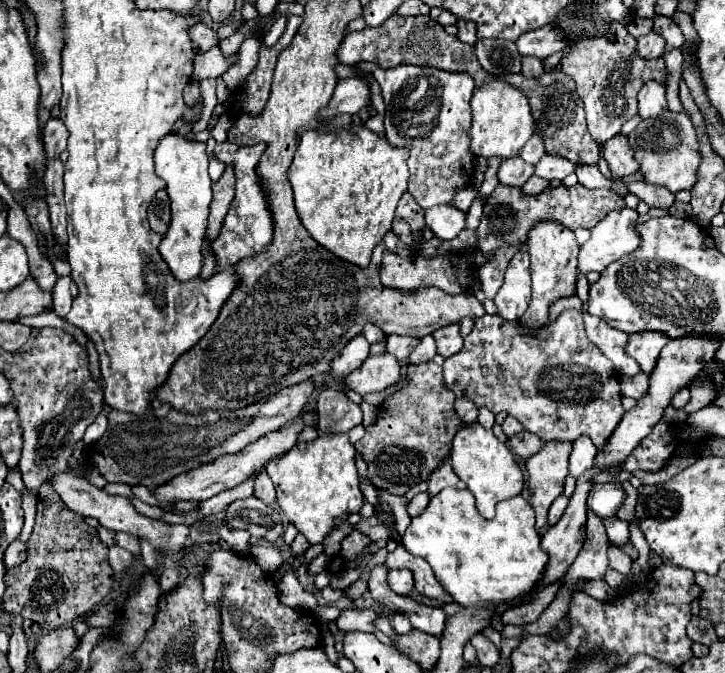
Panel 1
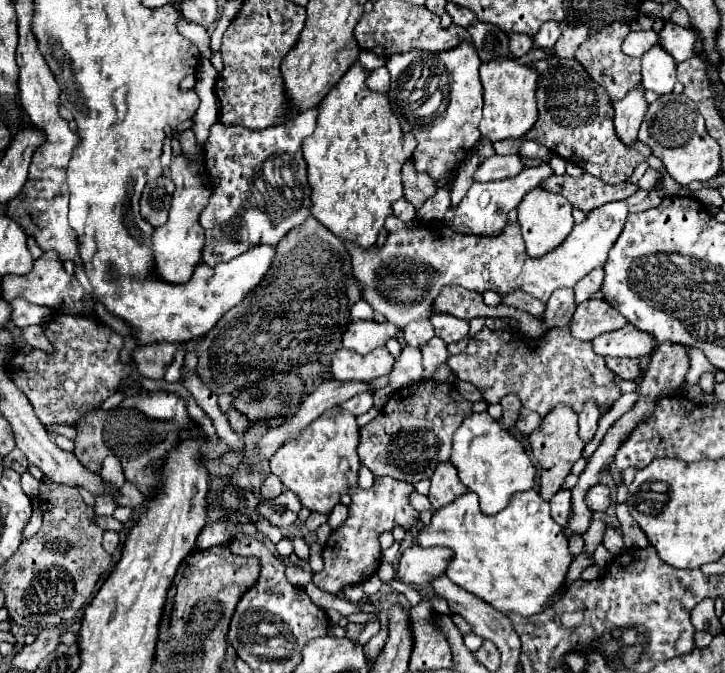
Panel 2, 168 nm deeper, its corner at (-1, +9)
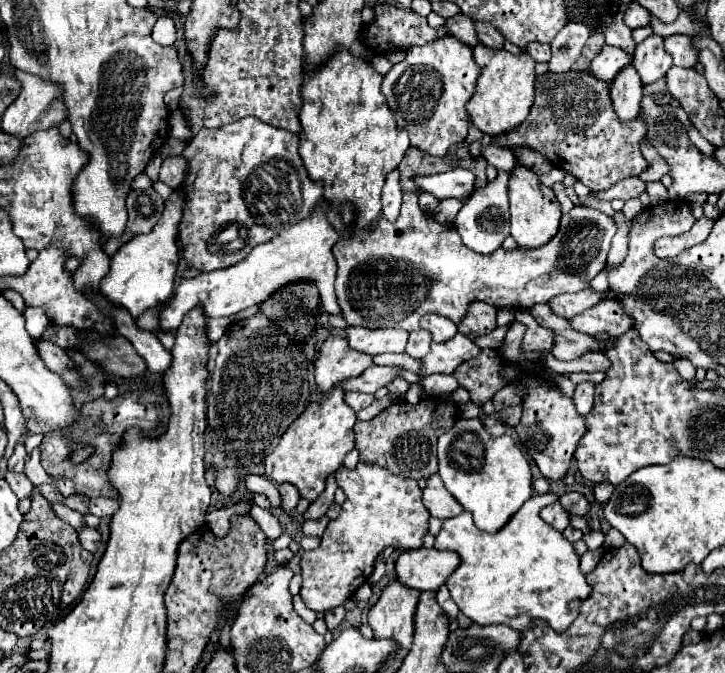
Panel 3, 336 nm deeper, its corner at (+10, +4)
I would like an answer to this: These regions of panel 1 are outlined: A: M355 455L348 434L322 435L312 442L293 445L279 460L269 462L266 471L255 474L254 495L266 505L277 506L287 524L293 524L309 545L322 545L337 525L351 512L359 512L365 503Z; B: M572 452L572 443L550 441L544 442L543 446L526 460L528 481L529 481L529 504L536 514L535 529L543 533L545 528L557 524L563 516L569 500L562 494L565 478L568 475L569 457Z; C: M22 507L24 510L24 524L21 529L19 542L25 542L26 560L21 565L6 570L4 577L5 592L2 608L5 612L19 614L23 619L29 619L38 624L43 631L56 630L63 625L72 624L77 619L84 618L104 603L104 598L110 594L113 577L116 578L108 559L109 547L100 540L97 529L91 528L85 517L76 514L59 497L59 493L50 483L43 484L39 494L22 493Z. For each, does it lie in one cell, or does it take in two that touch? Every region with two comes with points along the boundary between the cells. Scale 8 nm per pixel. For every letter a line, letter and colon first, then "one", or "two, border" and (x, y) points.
A: two, border (266, 470), (274, 487), (275, 504)
B: two, border (561, 492), (550, 503), (548, 508), (548, 526)
C: two, border (38, 495), (35, 504), (34, 524), (26, 543)

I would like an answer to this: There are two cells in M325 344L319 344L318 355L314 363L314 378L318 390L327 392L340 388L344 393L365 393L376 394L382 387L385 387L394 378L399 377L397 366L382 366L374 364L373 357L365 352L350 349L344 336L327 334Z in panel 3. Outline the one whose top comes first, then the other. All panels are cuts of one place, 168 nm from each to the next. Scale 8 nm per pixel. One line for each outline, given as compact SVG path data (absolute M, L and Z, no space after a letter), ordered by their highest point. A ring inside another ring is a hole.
M329 333L327 337L325 344L319 344L314 363L315 383L323 392L332 391L337 381L360 376L374 365L374 356L350 349L344 336Z
M374 364L366 369L363 374L354 378L337 381L334 389L340 388L344 393L365 393L376 394L382 387L385 387L394 378L399 377L397 366L382 366Z

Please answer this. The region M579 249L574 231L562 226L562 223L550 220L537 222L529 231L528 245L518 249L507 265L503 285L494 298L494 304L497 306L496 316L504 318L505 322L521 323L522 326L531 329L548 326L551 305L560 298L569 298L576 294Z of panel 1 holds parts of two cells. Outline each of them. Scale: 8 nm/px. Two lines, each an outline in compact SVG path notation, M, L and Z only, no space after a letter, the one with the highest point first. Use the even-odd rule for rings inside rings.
M545 220L537 222L528 234L528 255L530 257L530 273L532 278L532 298L525 314L520 320L526 328L538 329L548 326L551 305L560 298L575 296L578 278L579 243L574 231L562 223Z
M528 247L518 249L505 270L504 281L494 298L496 316L505 322L520 323L532 298L532 278L530 273Z

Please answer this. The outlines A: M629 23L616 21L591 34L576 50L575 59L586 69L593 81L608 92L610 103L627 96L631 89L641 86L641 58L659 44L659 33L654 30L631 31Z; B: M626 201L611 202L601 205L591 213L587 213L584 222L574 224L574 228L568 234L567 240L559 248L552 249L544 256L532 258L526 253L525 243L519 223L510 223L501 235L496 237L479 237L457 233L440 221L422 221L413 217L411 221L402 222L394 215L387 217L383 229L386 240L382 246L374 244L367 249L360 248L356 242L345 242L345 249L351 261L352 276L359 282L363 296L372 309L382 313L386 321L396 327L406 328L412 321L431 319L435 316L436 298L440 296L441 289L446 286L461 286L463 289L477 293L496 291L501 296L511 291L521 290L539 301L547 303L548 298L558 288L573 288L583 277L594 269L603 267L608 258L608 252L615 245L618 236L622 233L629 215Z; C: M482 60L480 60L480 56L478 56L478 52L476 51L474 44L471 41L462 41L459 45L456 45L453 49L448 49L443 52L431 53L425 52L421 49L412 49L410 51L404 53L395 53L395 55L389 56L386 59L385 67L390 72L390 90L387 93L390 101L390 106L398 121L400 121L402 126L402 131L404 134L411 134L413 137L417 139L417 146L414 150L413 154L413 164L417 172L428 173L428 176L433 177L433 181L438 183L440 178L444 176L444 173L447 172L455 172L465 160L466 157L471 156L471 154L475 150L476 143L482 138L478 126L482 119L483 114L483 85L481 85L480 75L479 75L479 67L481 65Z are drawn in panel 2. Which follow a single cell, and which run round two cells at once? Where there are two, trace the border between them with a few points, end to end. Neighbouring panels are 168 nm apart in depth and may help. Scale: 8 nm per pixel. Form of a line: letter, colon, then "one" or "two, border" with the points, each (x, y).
A: two, border (630, 30), (621, 43), (621, 50), (629, 56), (640, 58)
B: one
C: one

